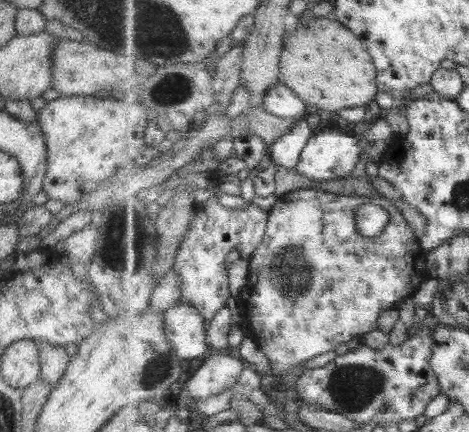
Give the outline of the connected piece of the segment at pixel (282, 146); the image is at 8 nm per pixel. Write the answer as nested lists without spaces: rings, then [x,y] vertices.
[[[303,118],[298,121],[289,134],[282,136],[269,147],[271,160],[285,168],[296,168],[304,148],[317,129],[318,126],[311,119]]]

